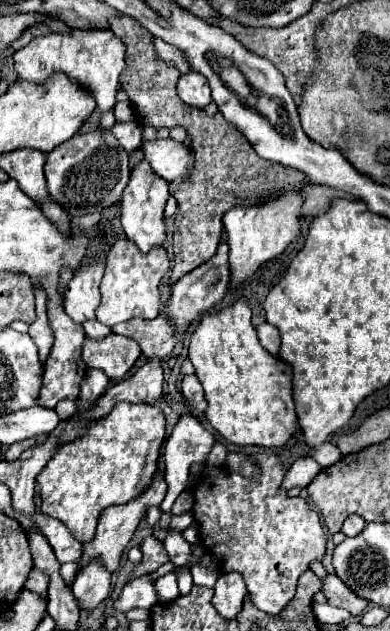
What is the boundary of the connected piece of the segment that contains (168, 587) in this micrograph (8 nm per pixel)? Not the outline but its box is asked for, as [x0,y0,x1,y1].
[155,572,180,603]

